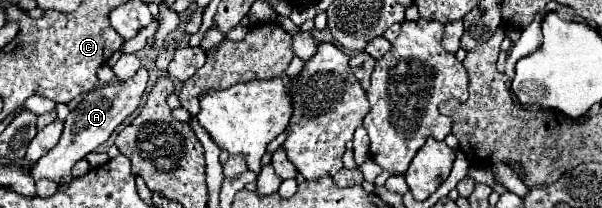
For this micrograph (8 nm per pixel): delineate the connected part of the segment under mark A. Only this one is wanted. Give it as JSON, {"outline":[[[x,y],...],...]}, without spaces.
{"outline":[[[142,66],[132,78],[128,78],[126,82],[120,84],[108,84],[108,86],[100,86],[92,92],[88,92],[84,96],[84,100],[68,114],[68,118],[64,120],[64,132],[60,136],[60,142],[48,152],[44,154],[32,168],[30,174],[32,178],[38,182],[40,178],[48,178],[54,180],[56,184],[64,184],[72,180],[72,166],[86,158],[90,152],[94,152],[100,144],[104,144],[110,134],[128,118],[132,116],[132,112],[138,108],[140,98],[146,90],[146,82],[148,82],[148,70]]]}

